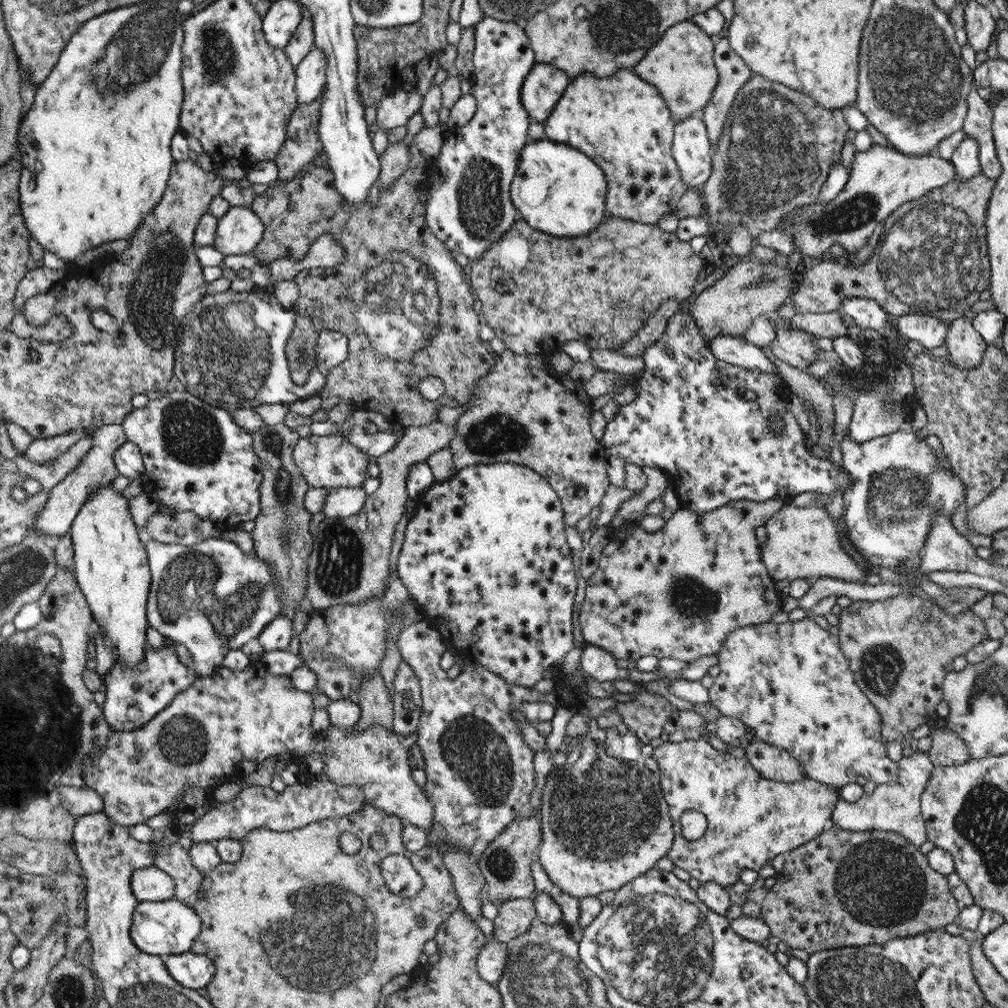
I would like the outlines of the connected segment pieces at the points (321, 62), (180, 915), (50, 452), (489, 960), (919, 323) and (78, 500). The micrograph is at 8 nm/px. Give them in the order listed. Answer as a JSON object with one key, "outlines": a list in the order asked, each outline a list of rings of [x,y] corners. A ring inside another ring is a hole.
{"outlines":[[[[312,50],[303,62],[295,67],[295,72],[298,74],[298,106],[314,102],[326,84],[326,54],[322,50]]],[[[173,897],[160,902],[139,902],[130,933],[134,944],[144,953],[166,957],[183,954],[188,948],[192,948],[202,934],[202,926],[202,918],[198,918],[198,913]]],[[[75,429],[70,433],[52,438],[35,439],[26,449],[25,455],[36,464],[49,464],[74,446],[80,438],[86,438],[86,436],[84,429]]],[[[507,942],[487,943],[477,957],[476,966],[480,977],[490,984],[496,984],[504,974],[508,962],[509,949]]],[[[904,314],[898,317],[897,328],[904,338],[916,341],[931,351],[944,344],[949,326],[944,320],[933,316]]],[[[104,425],[95,429],[93,434],[95,446],[88,451],[88,454],[84,455],[82,464],[51,491],[50,498],[47,500],[44,510],[40,512],[39,518],[35,520],[31,531],[40,531],[48,537],[58,536],[60,538],[62,535],[66,535],[75,516],[80,512],[80,508],[90,498],[90,494],[100,488],[111,486],[114,479],[118,478],[119,473],[114,463],[114,452],[127,441],[125,432],[117,425]]]]}

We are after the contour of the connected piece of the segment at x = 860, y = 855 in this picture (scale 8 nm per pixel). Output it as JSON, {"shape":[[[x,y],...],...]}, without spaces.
{"shape":[[[829,824],[824,832],[816,839],[802,844],[799,848],[790,851],[785,855],[784,868],[777,872],[773,880],[768,884],[767,894],[761,903],[759,917],[769,926],[772,941],[786,943],[790,949],[802,949],[812,955],[816,952],[841,947],[852,947],[858,945],[883,944],[890,940],[909,938],[928,930],[936,930],[954,922],[954,918],[961,911],[956,897],[950,891],[947,878],[935,872],[928,864],[927,857],[922,854],[920,848],[914,847],[900,834],[886,831],[853,832]]]}

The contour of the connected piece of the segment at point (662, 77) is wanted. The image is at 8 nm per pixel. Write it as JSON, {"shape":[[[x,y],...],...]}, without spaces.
{"shape":[[[691,20],[682,21],[668,28],[664,36],[661,36],[660,40],[648,50],[644,58],[638,64],[635,64],[632,70],[642,80],[652,84],[660,92],[670,110],[670,114],[672,114],[672,121],[680,123],[696,115],[700,110],[703,111],[712,98],[714,88],[716,88],[719,80],[719,72],[713,59],[714,49],[715,38],[708,36]]]}

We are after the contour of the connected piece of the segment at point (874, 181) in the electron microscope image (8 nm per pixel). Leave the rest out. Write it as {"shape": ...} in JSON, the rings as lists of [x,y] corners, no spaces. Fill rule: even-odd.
{"shape":[[[874,143],[866,151],[857,151],[852,162],[852,170],[848,182],[838,193],[838,196],[824,204],[824,202],[814,202],[804,205],[805,210],[799,215],[787,218],[787,214],[780,218],[777,229],[779,232],[786,233],[793,237],[795,249],[801,252],[804,259],[812,262],[828,257],[828,252],[832,244],[841,244],[846,250],[844,261],[849,266],[860,266],[876,251],[879,240],[883,234],[883,222],[906,202],[914,202],[923,197],[926,193],[948,184],[956,177],[956,169],[952,161],[941,158],[937,150],[926,155],[904,155],[892,145],[878,145]]]}

